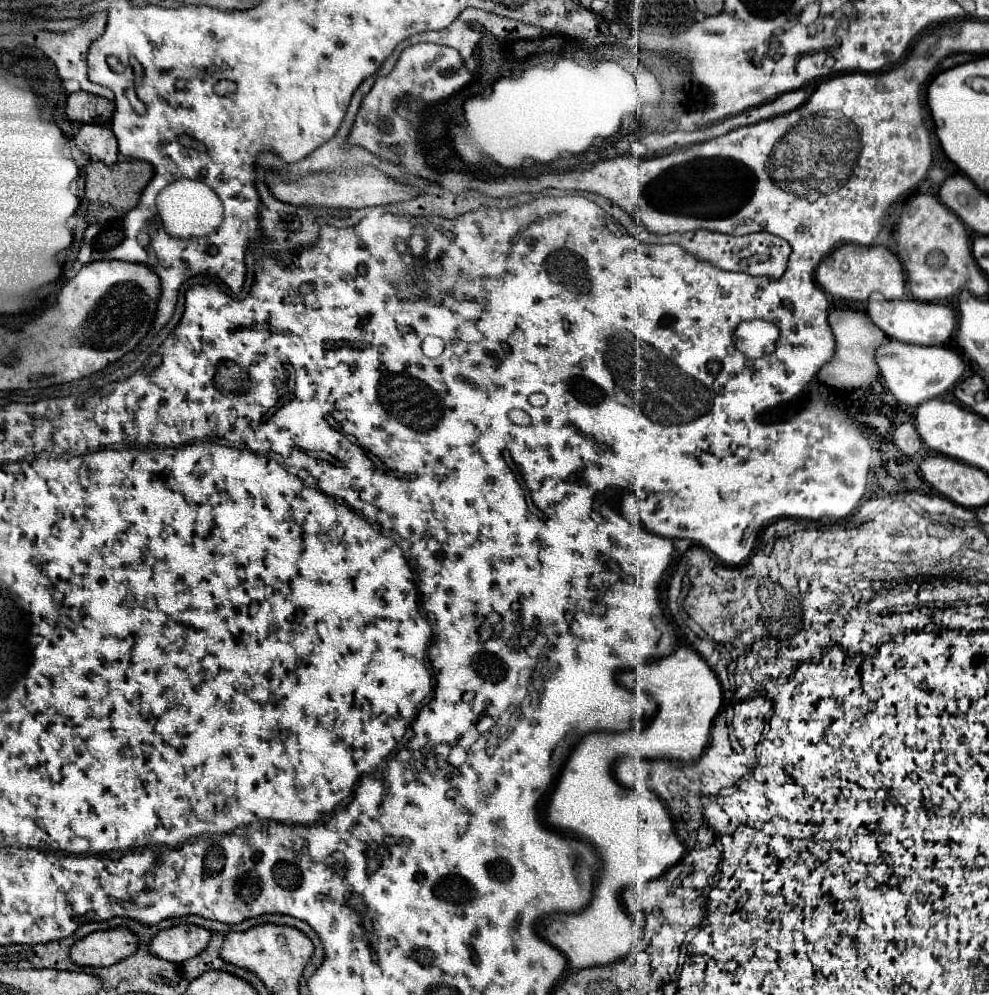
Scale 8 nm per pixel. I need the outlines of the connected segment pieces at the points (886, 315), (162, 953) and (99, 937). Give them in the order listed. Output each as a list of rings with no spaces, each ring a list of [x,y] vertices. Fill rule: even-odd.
[[[872,293],[868,299],[868,317],[876,327],[880,327],[886,337],[896,341],[906,341],[912,345],[946,345],[950,343],[956,329],[956,315],[950,307],[940,303],[922,303],[914,299],[888,301],[880,293]]]
[[[178,925],[158,931],[156,937],[150,941],[148,949],[150,953],[154,953],[154,957],[182,963],[198,955],[208,945],[210,935],[210,931],[196,925]]]
[[[128,929],[96,931],[78,939],[70,949],[70,961],[80,967],[110,967],[136,951],[138,937]]]

